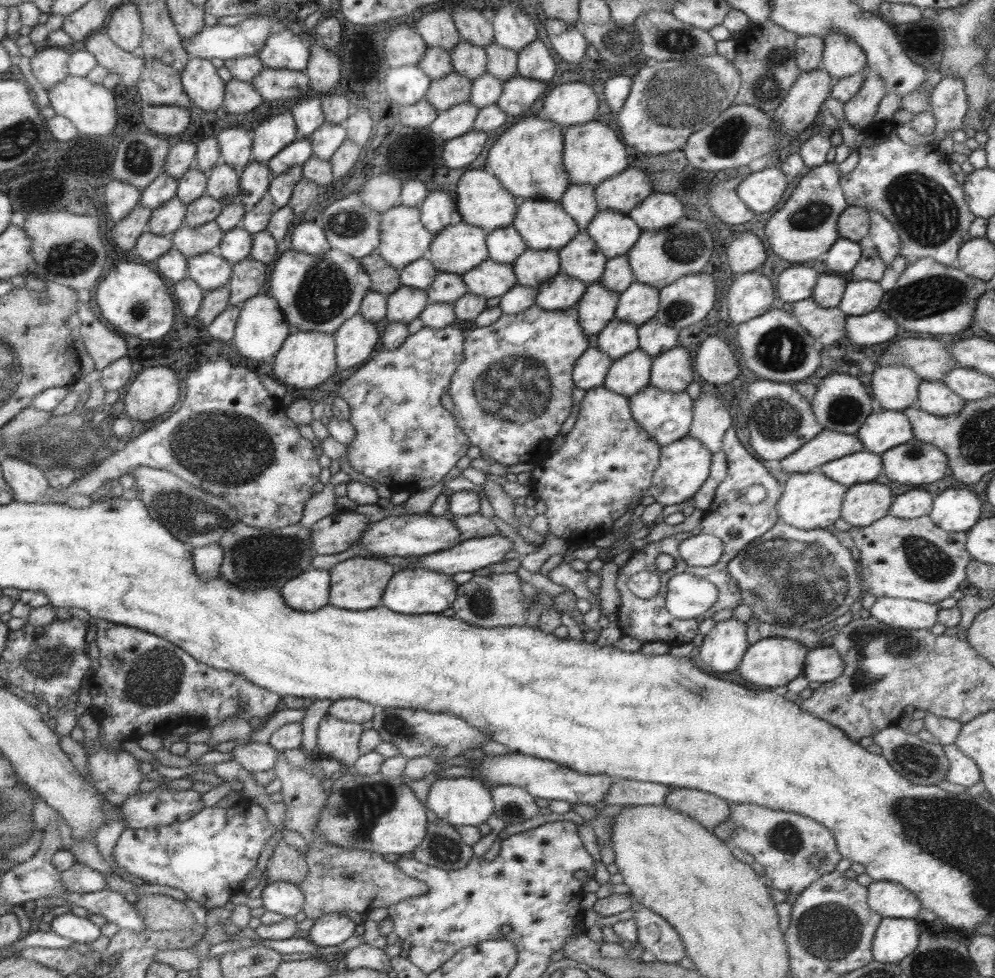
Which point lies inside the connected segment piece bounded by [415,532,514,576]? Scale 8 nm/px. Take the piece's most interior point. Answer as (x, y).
(477, 552)

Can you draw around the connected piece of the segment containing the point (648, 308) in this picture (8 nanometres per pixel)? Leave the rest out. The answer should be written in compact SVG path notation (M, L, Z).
M635 281L625 292L619 294L615 318L642 326L647 320L655 318L659 302L660 289Z

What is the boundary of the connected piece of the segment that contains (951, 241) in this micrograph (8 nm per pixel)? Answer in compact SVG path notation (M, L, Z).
M874 121L862 130L865 139L857 148L859 163L853 171L841 176L847 204L876 211L886 217L899 234L901 256L908 263L931 257L939 264L953 267L962 244L971 240L969 229L977 217L970 211L963 184L956 180L949 156L940 154L937 142L921 139L912 145L904 143L896 134L896 126L893 121Z

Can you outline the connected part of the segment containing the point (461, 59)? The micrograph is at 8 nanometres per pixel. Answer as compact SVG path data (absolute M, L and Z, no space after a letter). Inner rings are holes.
M461 40L449 53L454 70L471 80L487 71L487 52L484 47Z

